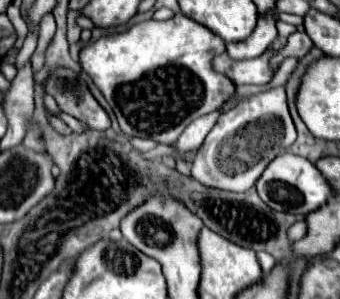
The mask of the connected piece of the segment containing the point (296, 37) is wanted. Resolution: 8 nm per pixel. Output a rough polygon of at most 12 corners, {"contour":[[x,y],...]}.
{"contour":[[306,31],[288,37],[288,51],[276,59],[276,69],[284,57],[304,57],[314,43]]}

